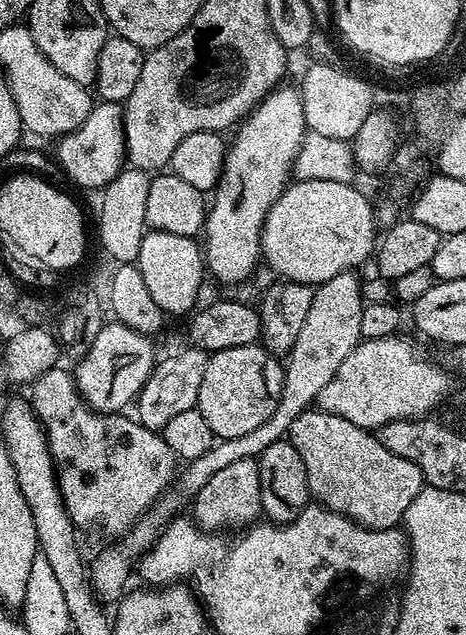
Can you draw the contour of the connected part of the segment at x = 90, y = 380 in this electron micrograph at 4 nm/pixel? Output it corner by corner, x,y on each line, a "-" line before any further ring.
115,320
105,321
98,336
94,336
94,344
88,349
86,356
75,363
76,390
84,397
84,403
98,414
127,411
135,403
140,390
156,367
158,353
152,347
152,342
149,335
140,334
126,324

